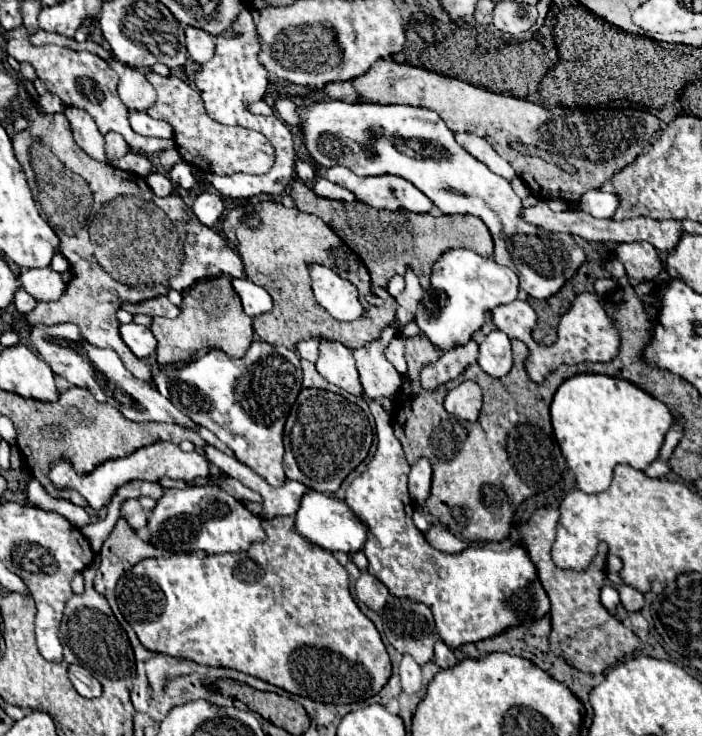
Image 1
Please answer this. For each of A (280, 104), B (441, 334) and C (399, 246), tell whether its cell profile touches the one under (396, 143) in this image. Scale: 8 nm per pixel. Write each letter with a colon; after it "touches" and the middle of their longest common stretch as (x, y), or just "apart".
A: touches (298, 116)
B: touches (509, 268)
C: touches (477, 218)

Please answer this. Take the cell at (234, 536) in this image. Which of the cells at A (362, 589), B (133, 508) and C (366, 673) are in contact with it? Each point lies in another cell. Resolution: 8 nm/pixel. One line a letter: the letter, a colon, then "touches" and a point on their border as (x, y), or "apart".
A: apart
B: touches (147, 518)
C: touches (250, 545)

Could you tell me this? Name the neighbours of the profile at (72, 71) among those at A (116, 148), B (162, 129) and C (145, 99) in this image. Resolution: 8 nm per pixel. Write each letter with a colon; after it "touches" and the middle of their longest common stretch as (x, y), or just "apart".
A: touches (121, 136)
B: touches (144, 134)
C: touches (117, 84)

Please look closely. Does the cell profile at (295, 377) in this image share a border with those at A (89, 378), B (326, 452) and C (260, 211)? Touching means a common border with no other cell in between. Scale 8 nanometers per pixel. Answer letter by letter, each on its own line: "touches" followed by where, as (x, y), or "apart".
A: touches (174, 405)
B: touches (283, 433)
C: touches (278, 345)

